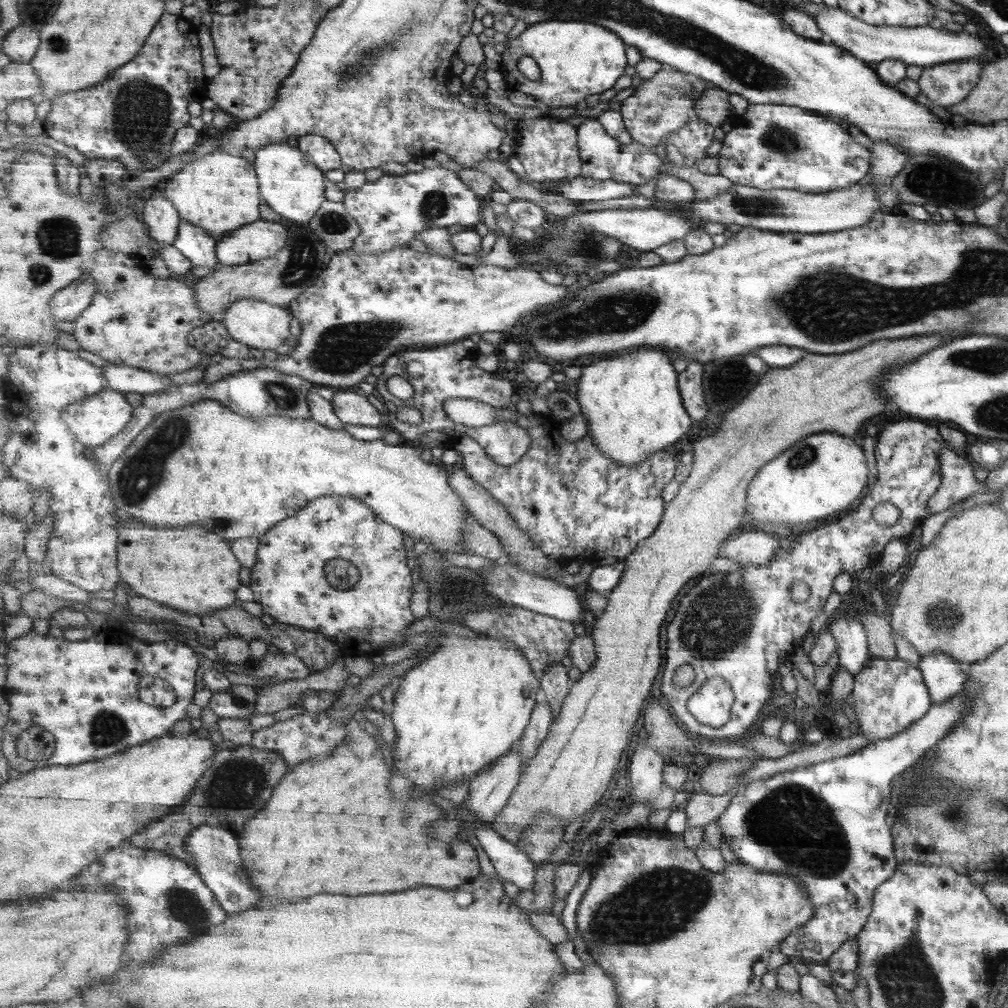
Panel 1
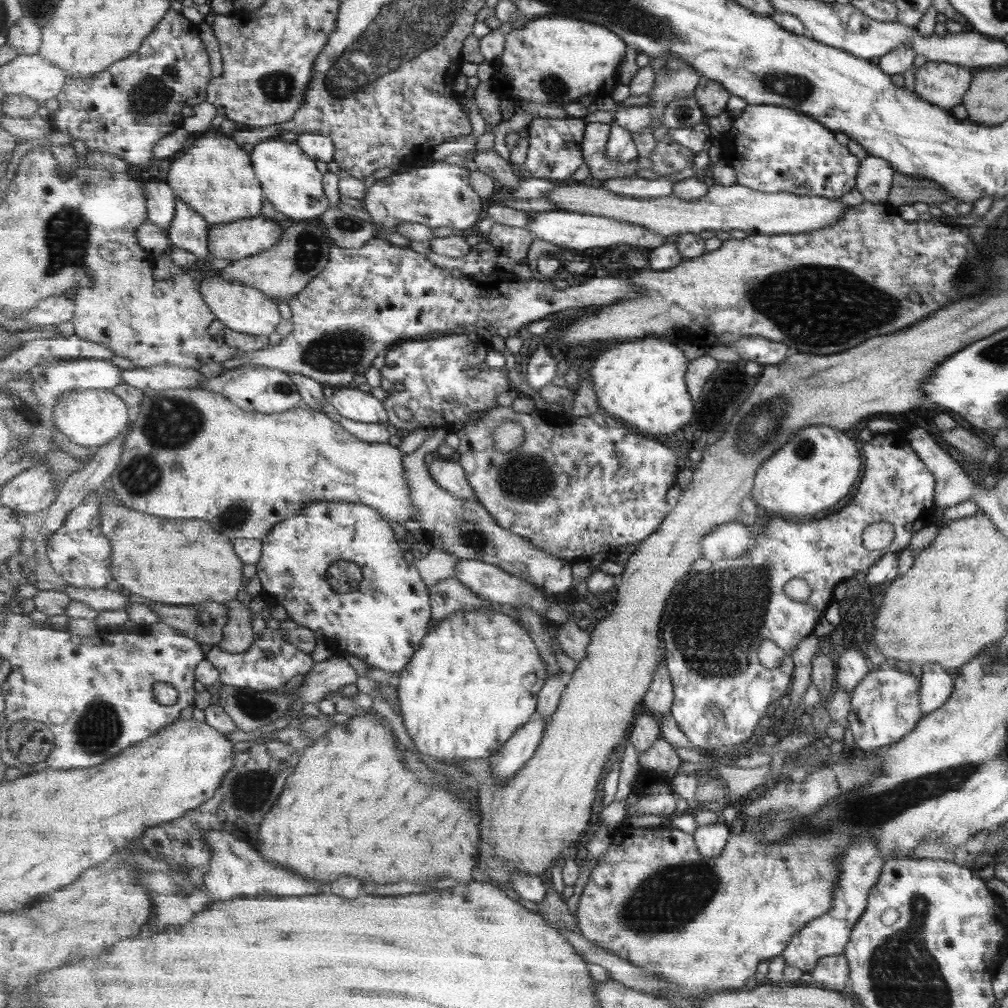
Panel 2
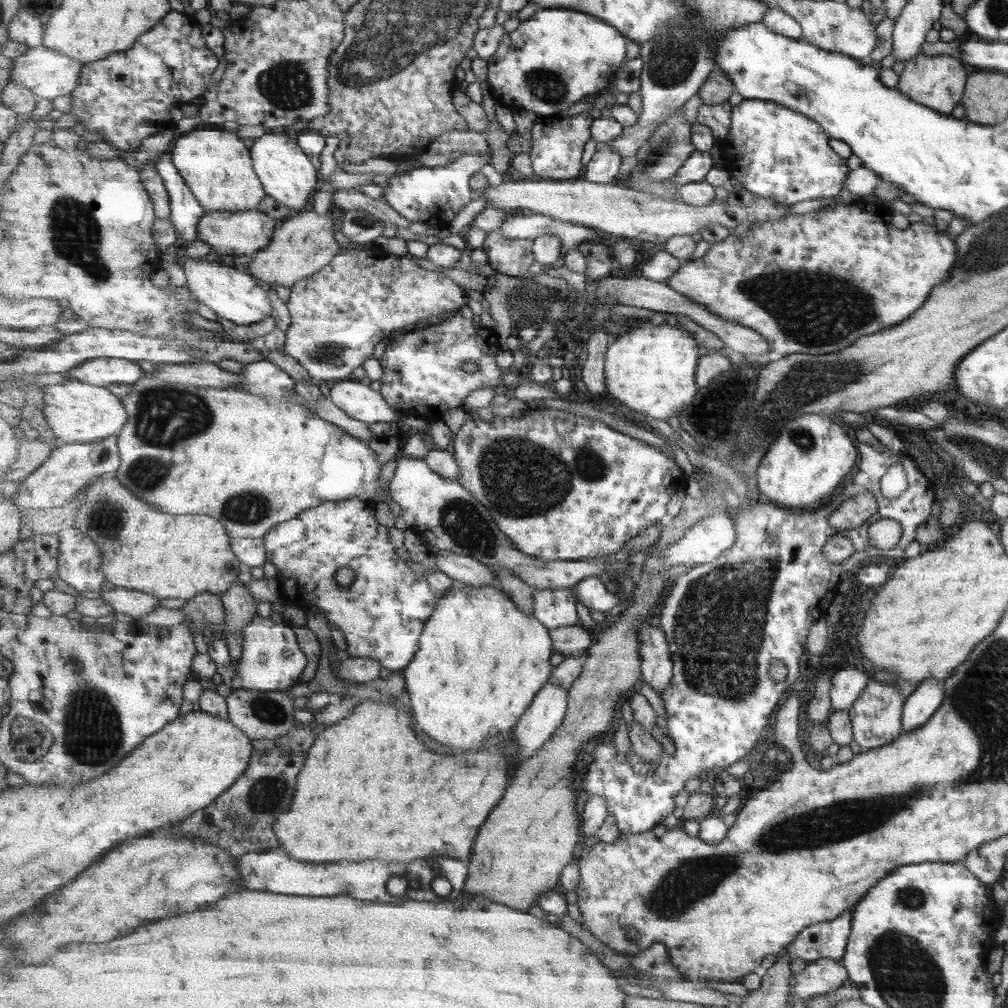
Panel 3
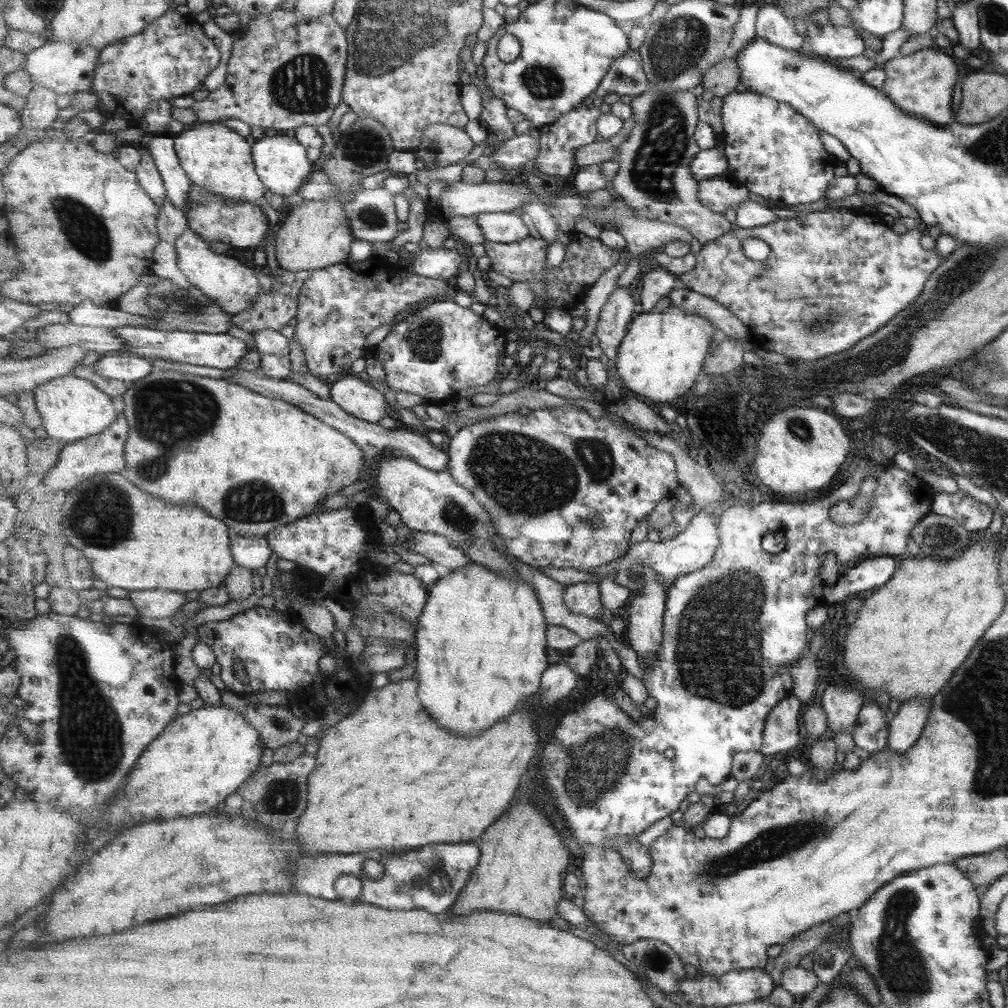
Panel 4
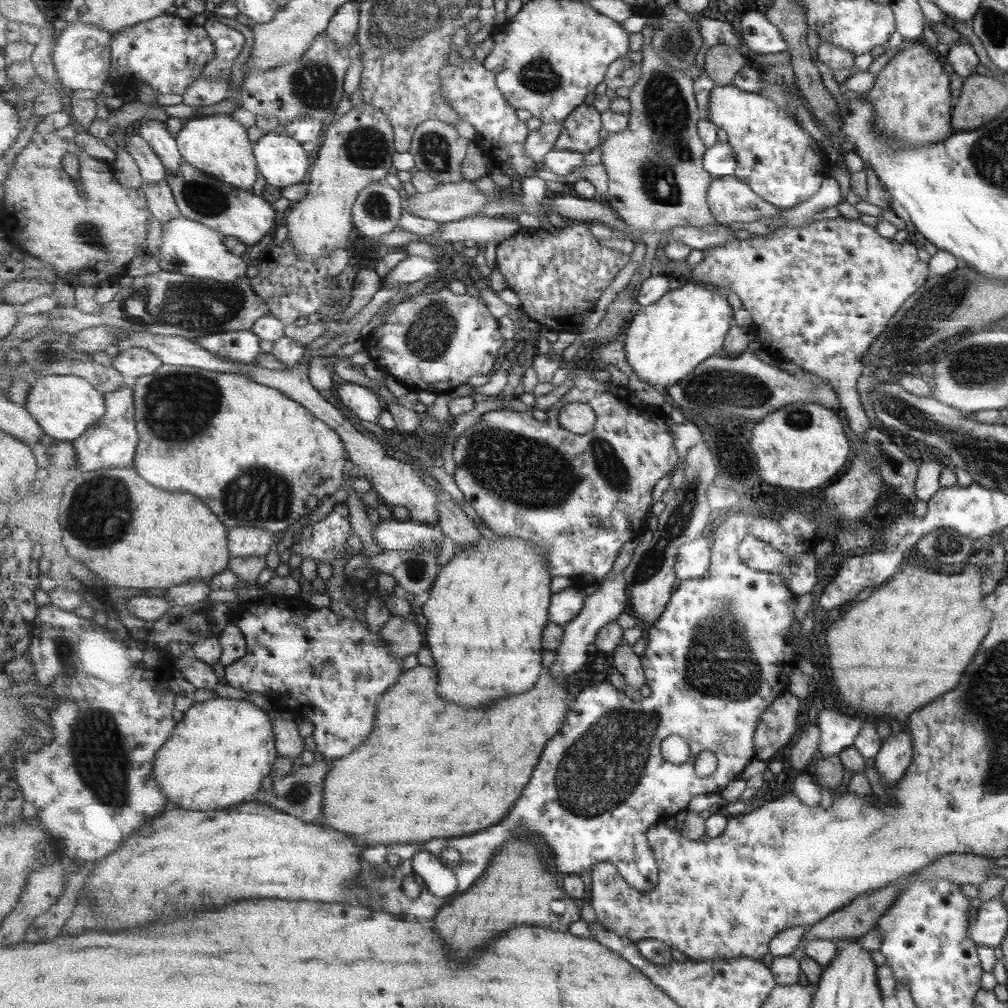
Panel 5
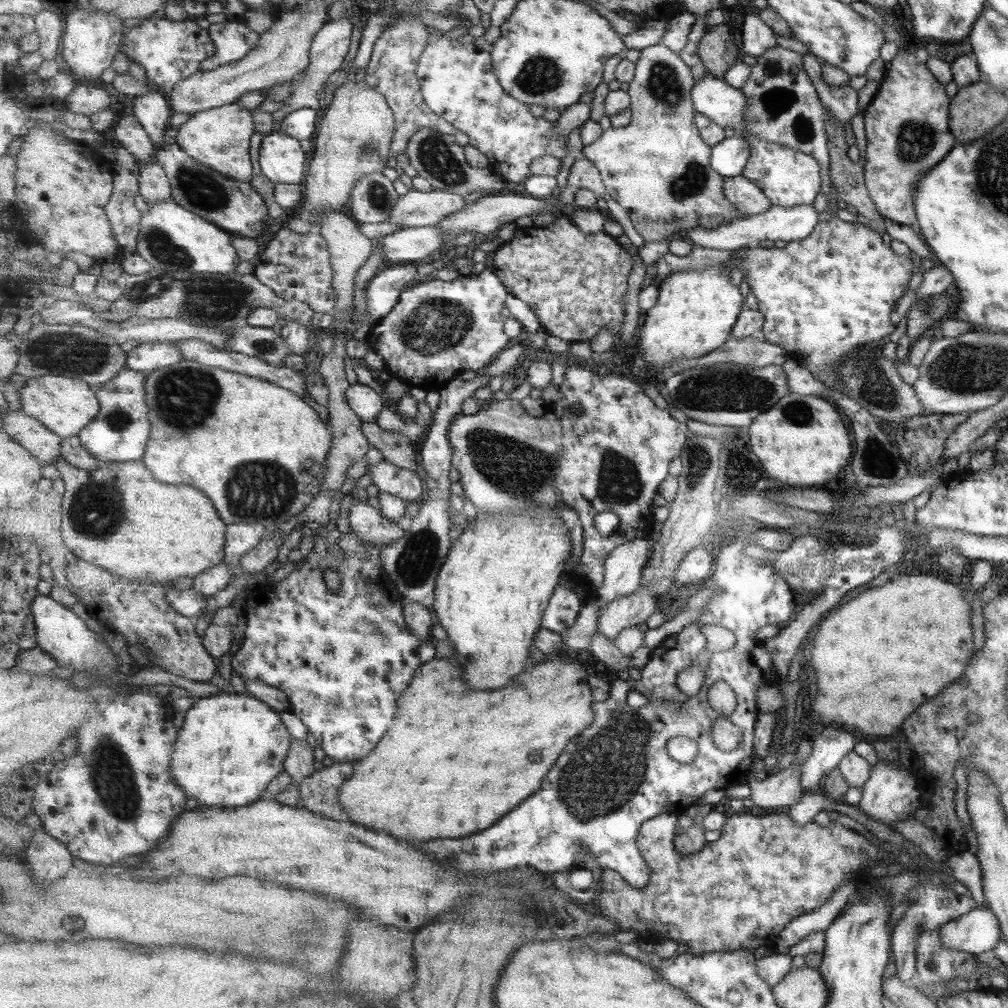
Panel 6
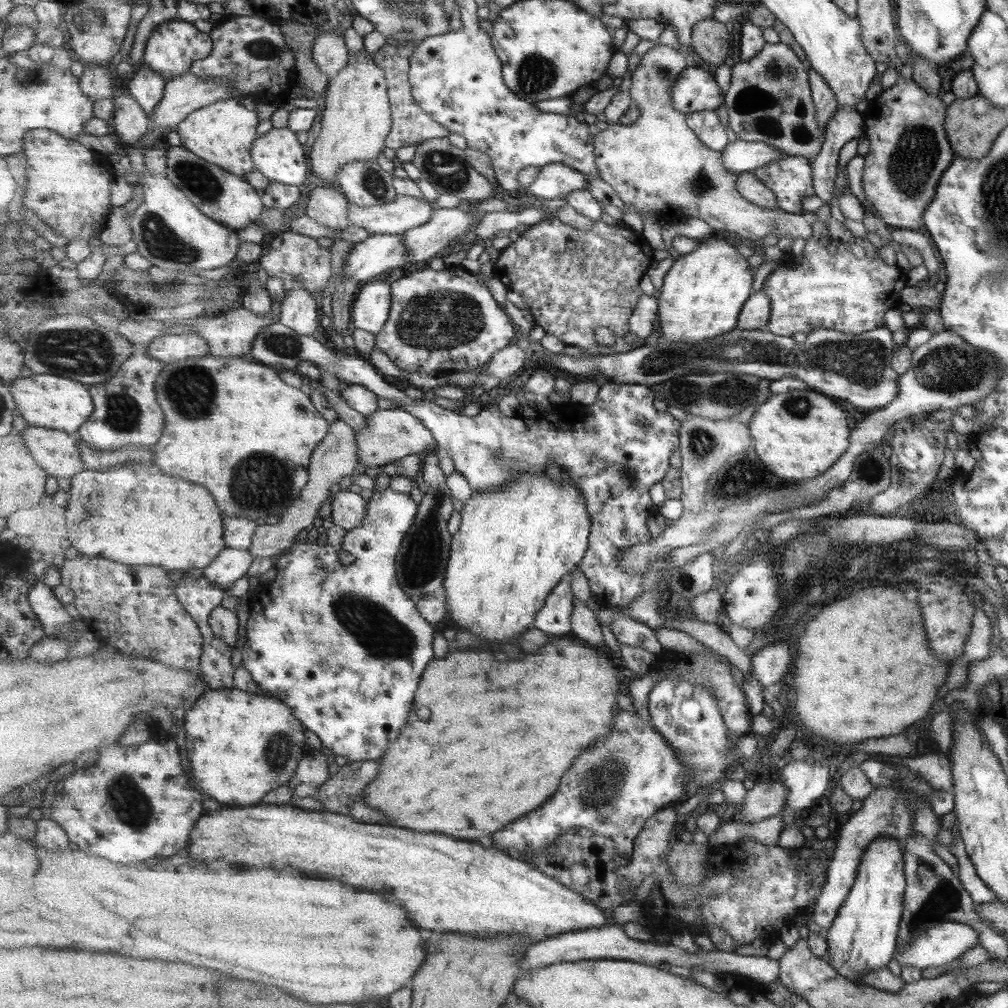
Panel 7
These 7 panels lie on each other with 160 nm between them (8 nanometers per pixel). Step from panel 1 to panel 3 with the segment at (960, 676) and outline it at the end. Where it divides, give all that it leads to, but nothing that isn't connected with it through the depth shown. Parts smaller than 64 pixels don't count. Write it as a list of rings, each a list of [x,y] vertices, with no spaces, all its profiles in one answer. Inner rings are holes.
[[[926,678],[906,697],[901,713],[902,733],[918,728],[929,720],[943,700],[943,689],[940,681]]]

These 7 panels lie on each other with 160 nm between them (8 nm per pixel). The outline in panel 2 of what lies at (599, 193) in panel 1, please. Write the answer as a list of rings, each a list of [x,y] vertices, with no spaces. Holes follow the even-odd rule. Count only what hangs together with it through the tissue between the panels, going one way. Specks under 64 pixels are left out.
[[[635,176],[609,179],[602,181],[601,185],[603,188],[611,192],[616,192],[617,194],[639,199],[651,199],[671,195],[675,183],[663,177],[659,179],[645,179]]]

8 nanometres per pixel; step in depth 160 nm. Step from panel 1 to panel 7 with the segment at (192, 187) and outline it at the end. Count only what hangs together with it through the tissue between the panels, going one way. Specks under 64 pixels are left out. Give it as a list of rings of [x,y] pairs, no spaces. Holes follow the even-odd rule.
[[[237,99],[219,100],[211,106],[191,113],[176,130],[180,136],[182,147],[193,152],[207,162],[221,166],[223,170],[231,171],[245,177],[256,169],[252,151],[257,141],[257,126],[260,118],[256,109],[249,110]]]

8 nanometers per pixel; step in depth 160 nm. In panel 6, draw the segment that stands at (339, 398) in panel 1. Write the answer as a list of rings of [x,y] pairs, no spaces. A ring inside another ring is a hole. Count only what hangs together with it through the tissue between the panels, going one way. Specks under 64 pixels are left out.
[[[356,382],[346,392],[351,408],[365,422],[378,422],[381,411],[386,407],[382,395],[377,394],[373,388]]]

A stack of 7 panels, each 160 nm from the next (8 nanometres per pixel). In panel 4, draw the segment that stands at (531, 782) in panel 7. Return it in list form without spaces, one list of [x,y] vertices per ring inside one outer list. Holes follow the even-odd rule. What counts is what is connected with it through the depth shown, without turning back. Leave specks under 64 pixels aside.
[[[413,676],[411,679],[389,683],[381,688],[368,690],[366,696],[364,697],[364,701],[356,708],[355,712],[348,714],[348,716],[346,716],[344,719],[340,719],[338,723],[326,729],[324,735],[320,739],[319,749],[316,753],[318,765],[316,766],[314,772],[310,774],[309,778],[309,793],[311,794],[311,802],[309,802],[309,806],[306,806],[307,812],[302,814],[301,821],[299,821],[299,830],[296,830],[296,840],[298,842],[303,842],[302,848],[304,848],[308,854],[313,855],[359,854],[359,852],[369,852],[369,850],[383,850],[383,852],[405,852],[405,850],[415,850],[415,848],[427,846],[427,844],[443,844],[443,842],[451,842],[451,844],[455,844],[455,842],[478,842],[486,833],[486,830],[489,829],[499,817],[503,816],[507,810],[509,810],[511,802],[513,802],[513,796],[515,796],[515,792],[517,792],[517,788],[519,788],[519,782],[521,782],[521,778],[523,778],[523,776],[526,774],[527,766],[530,766],[533,762],[531,758],[533,758],[533,755],[536,754],[537,746],[539,746],[537,725],[541,723],[541,721],[537,721],[538,716],[536,713],[536,707],[537,706],[535,705],[534,712],[533,710],[526,710],[521,707],[521,709],[517,710],[515,714],[511,714],[509,718],[505,718],[503,722],[499,722],[497,726],[493,726],[491,730],[487,730],[487,732],[485,732],[481,738],[461,738],[461,736],[457,736],[457,734],[451,734],[451,732],[447,732],[445,728],[441,728],[441,726],[437,726],[437,724],[433,722],[434,719],[430,717],[429,710],[423,706],[422,699],[418,695],[418,679],[415,678],[415,676]]]

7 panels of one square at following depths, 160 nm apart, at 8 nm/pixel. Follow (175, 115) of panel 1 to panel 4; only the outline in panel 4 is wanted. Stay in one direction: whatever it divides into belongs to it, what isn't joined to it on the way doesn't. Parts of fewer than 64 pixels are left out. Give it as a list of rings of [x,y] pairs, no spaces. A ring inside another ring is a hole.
[[[171,9],[162,18],[151,23],[142,34],[107,46],[100,52],[100,57],[95,80],[89,90],[98,98],[96,108],[102,111],[106,119],[123,119],[130,122],[130,126],[141,126],[139,122],[146,117],[147,109],[152,102],[192,96],[199,87],[203,87],[209,74],[219,67],[222,52],[207,37],[202,24],[196,22],[191,15],[183,16]]]

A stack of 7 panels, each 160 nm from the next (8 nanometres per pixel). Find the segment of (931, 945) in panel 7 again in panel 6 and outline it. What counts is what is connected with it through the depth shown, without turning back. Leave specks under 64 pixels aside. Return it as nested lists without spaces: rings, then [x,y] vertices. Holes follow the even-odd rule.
[[[987,906],[974,907],[945,922],[939,936],[943,946],[948,949],[975,955],[993,950],[1001,939],[998,918]]]

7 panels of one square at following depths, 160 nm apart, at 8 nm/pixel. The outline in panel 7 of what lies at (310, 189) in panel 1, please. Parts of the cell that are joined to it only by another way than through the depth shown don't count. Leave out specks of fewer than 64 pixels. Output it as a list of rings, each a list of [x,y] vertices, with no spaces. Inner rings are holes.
[[[288,126],[272,128],[257,138],[252,157],[257,170],[270,181],[289,186],[301,186],[307,180],[309,164],[303,144],[297,140],[297,134]]]

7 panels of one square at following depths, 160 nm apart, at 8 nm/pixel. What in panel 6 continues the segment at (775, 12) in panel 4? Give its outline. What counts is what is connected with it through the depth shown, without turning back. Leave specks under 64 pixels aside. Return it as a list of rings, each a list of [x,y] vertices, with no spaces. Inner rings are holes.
[[[750,14],[744,20],[741,34],[743,53],[759,58],[778,46],[779,40],[771,26],[767,26],[758,14]]]

